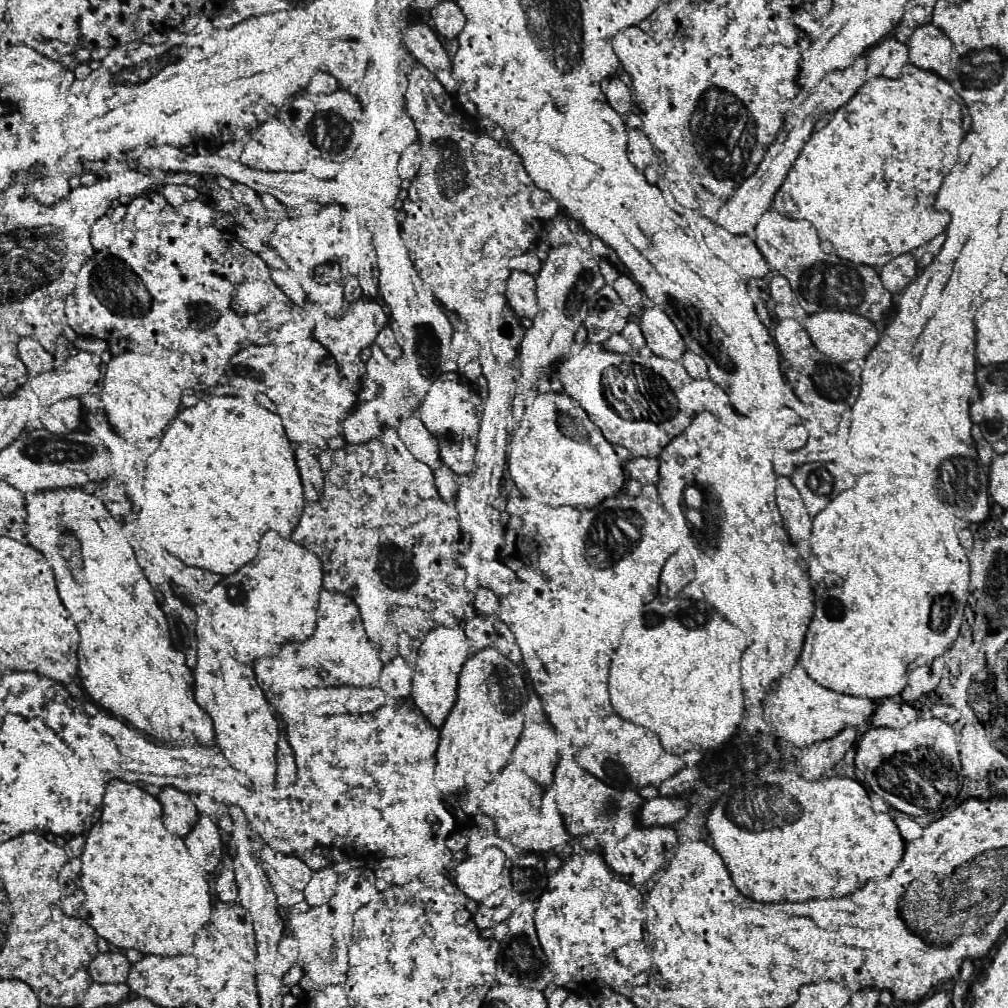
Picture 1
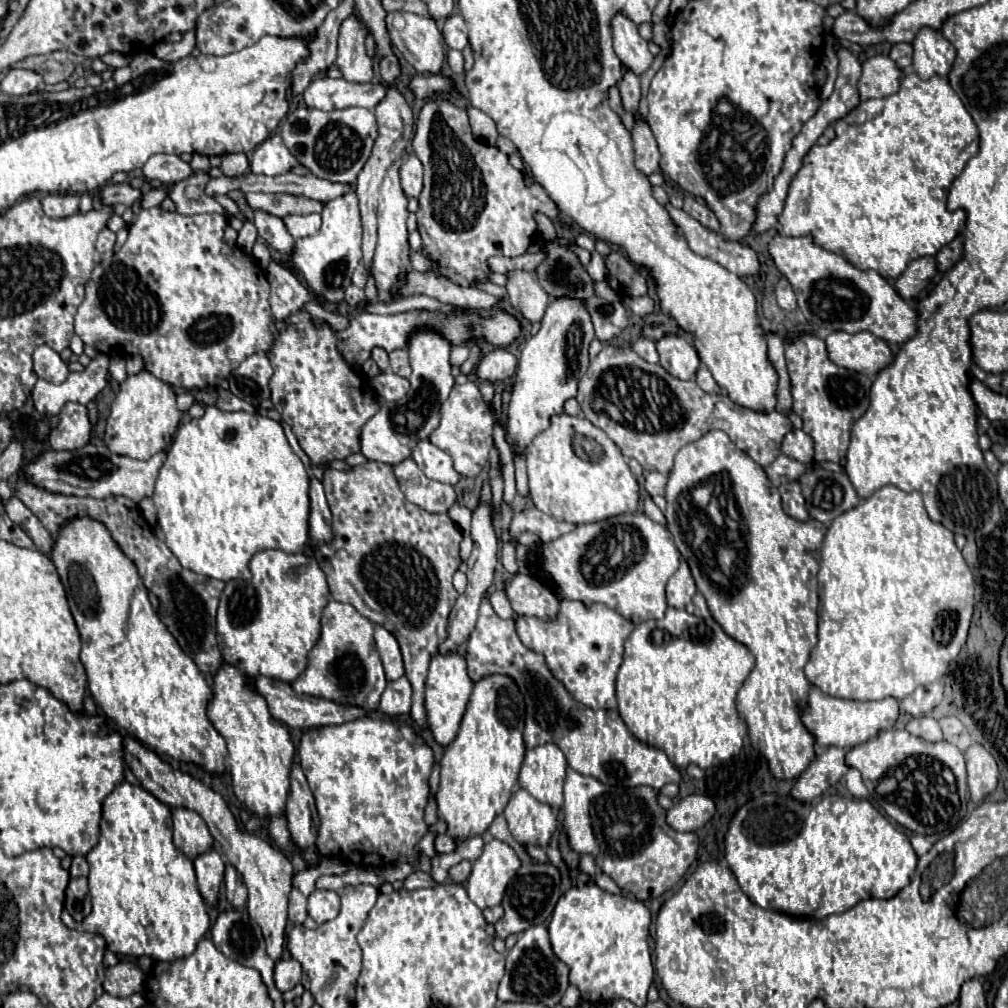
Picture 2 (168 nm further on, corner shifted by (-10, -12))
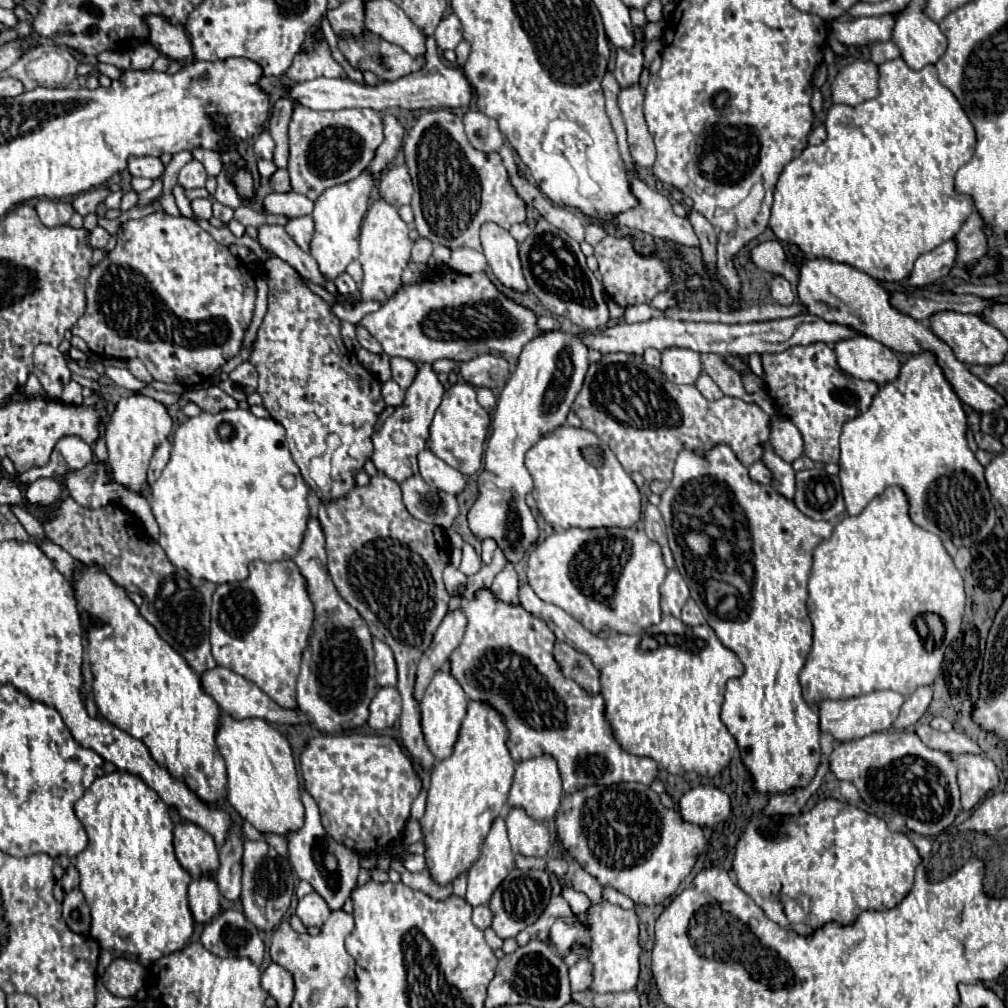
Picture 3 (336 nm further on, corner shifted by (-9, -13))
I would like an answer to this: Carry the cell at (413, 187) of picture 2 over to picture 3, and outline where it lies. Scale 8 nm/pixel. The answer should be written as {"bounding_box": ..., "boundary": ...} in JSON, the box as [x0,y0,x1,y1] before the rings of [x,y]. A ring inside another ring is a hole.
{"bounding_box":[379,165,413,207],"boundary":[[[405,165],[391,167],[389,173],[385,173],[379,179],[379,197],[391,203],[393,207],[409,205],[411,195],[413,195],[413,183]]]}

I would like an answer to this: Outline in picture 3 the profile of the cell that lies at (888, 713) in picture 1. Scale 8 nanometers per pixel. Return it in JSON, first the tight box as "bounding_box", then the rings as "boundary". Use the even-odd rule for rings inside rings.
{"bounding_box":[915,725,983,755],"boundary":[[[919,725],[915,733],[927,747],[943,751],[943,753],[951,753],[951,755],[963,755],[963,753],[981,755],[983,753],[975,741],[971,741],[969,737],[965,737],[963,733],[955,729],[951,729],[949,733],[941,733],[941,731],[931,729],[929,725]]]}

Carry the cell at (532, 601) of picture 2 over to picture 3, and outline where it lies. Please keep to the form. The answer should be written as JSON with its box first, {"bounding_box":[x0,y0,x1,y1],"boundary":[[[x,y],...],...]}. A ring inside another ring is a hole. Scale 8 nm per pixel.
{"bounding_box":[519,584,743,777],"boundary":[[[529,584],[521,585],[519,599],[523,609],[540,615],[541,619],[546,618],[545,622],[559,641],[571,645],[573,649],[591,659],[591,663],[599,671],[601,695],[605,699],[605,719],[611,725],[613,737],[623,747],[623,751],[639,757],[649,757],[657,761],[661,769],[673,775],[685,775],[689,771],[695,771],[701,777],[715,777],[729,765],[731,755],[737,749],[737,743],[727,731],[727,727],[721,723],[719,713],[723,705],[725,683],[731,677],[743,675],[743,665],[731,649],[723,647],[723,643],[715,637],[715,631],[709,625],[687,627],[675,617],[663,617],[659,625],[647,629],[647,633],[641,635],[609,633],[609,637],[597,637],[561,608],[541,601]],[[647,637],[653,637],[655,641],[653,649],[643,649],[645,647],[643,641]]]}

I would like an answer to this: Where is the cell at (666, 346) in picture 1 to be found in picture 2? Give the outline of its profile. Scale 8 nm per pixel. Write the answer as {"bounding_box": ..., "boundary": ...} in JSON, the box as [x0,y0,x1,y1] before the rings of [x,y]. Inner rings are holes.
{"bounding_box":[656,334,700,380],"boundary":[[[664,334],[656,342],[656,348],[660,354],[660,366],[668,370],[674,378],[680,378],[680,380],[694,378],[700,366],[700,360],[698,360],[696,348],[684,336]]]}

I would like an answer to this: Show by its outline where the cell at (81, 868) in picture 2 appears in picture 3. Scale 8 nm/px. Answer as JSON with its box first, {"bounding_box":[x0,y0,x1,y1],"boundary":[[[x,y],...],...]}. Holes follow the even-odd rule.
{"bounding_box":[61,863,79,893],"boundary":[[[71,863],[71,865],[65,869],[65,873],[63,873],[63,879],[61,879],[61,887],[63,887],[63,891],[67,893],[67,891],[75,889],[77,885],[79,885],[79,873],[77,873],[75,865]]]}

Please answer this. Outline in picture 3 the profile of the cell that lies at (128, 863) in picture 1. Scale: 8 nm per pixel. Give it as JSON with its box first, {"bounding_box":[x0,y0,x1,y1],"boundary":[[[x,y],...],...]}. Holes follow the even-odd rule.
{"bounding_box":[75,771,193,967],"boundary":[[[113,771],[97,777],[93,785],[75,801],[75,815],[83,823],[89,843],[75,859],[81,877],[79,889],[91,907],[91,937],[101,949],[131,953],[147,967],[163,955],[185,947],[193,935],[193,917],[187,905],[187,885],[191,875],[179,865],[173,851],[173,819],[163,799],[133,773]]]}

